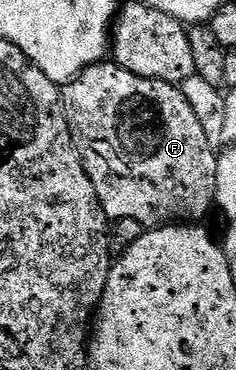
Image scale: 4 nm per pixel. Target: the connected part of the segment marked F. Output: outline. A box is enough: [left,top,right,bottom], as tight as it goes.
[61,60,219,228]

